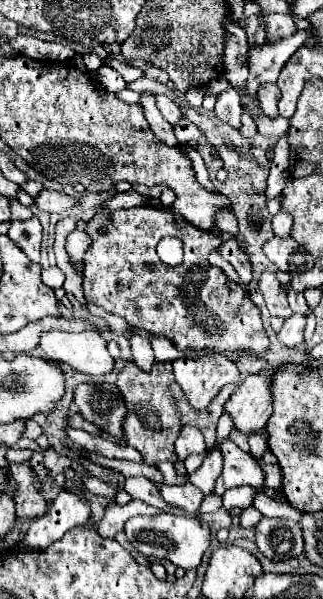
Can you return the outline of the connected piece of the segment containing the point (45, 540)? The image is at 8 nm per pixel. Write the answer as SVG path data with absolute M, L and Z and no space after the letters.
M61 491L51 509L35 519L27 531L27 537L17 543L19 549L47 549L69 529L83 525L89 519L89 503L71 491Z

